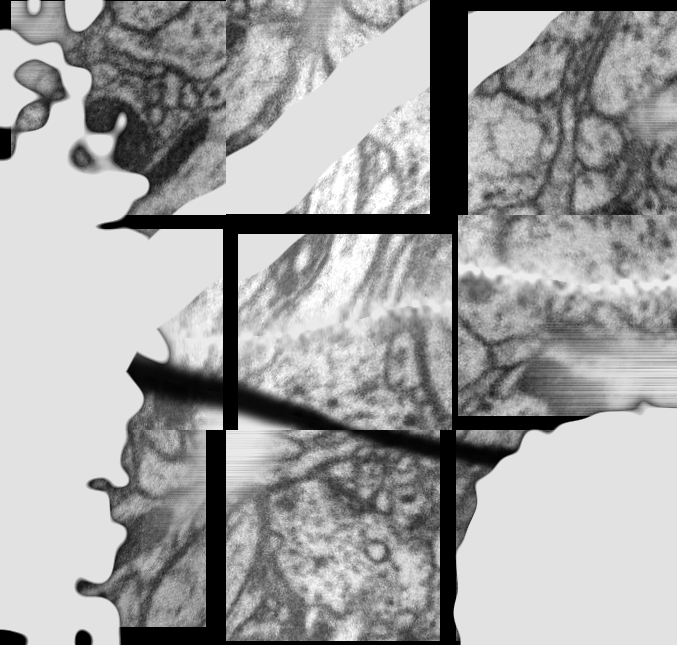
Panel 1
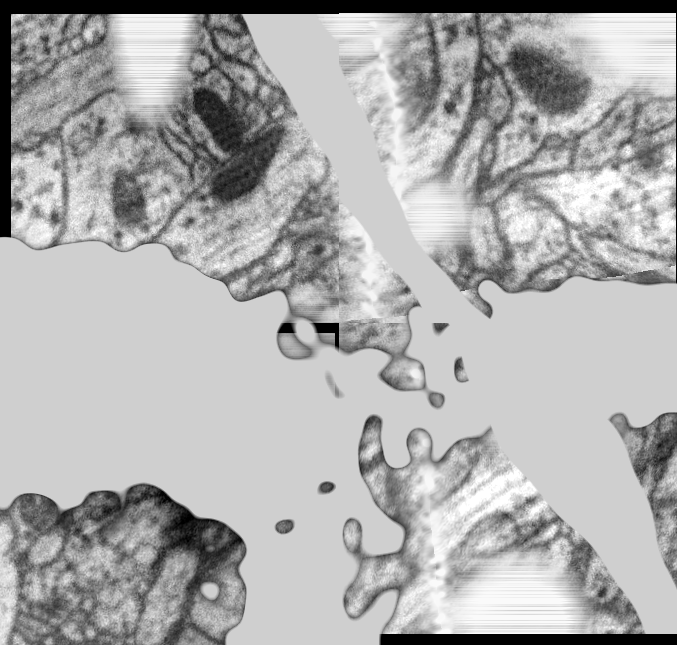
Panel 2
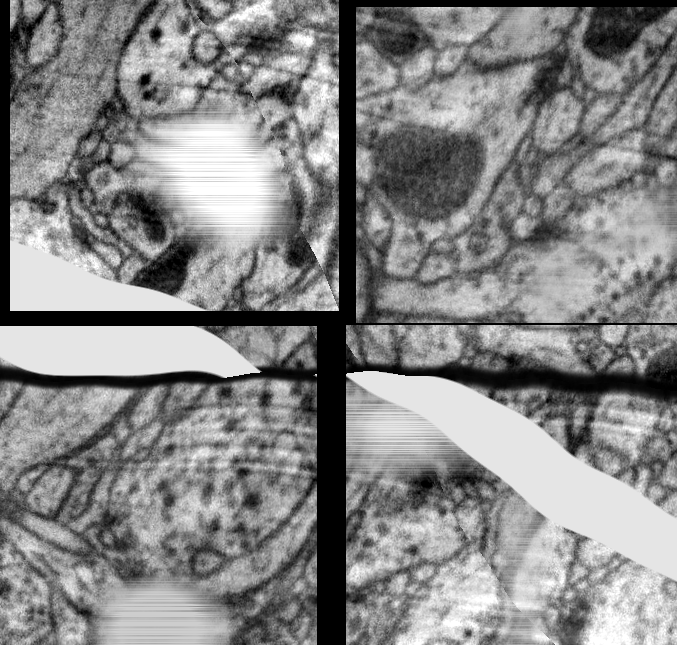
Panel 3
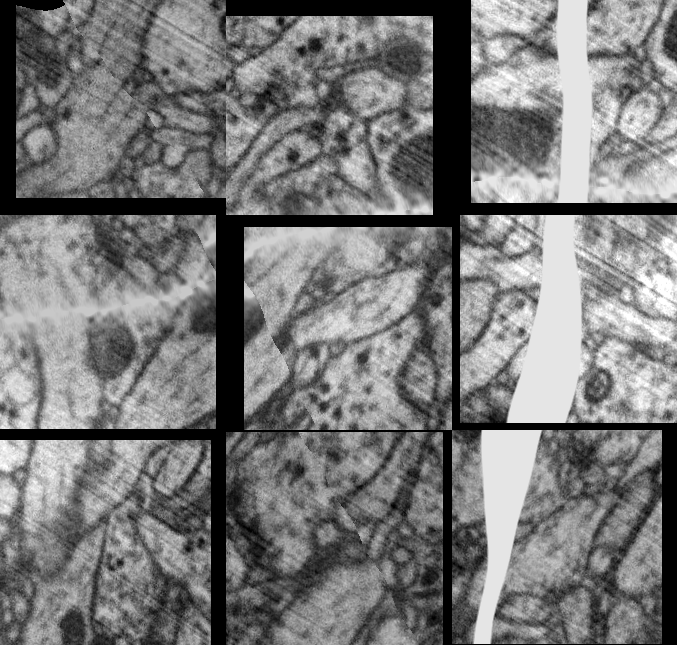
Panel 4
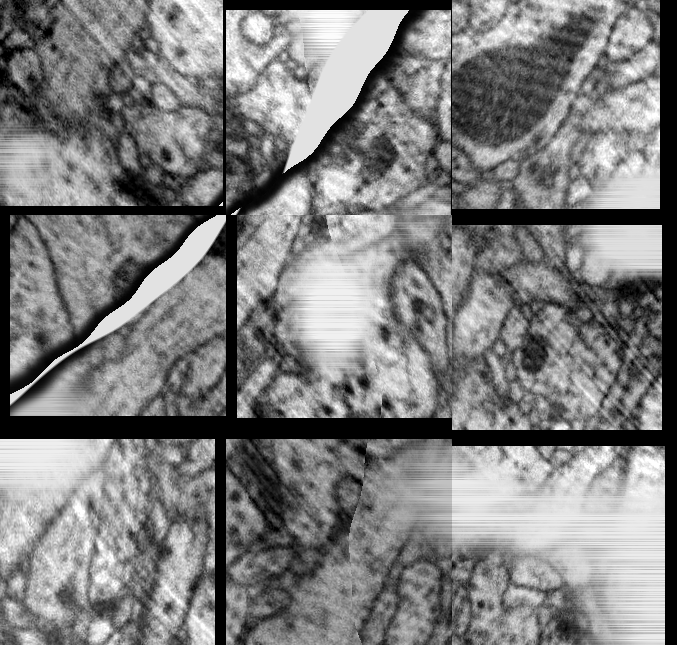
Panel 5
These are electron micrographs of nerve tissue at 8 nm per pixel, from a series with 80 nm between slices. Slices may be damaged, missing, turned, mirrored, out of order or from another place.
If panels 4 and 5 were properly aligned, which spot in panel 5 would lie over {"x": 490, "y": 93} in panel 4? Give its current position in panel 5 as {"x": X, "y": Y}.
{"x": 516, "y": 34}

